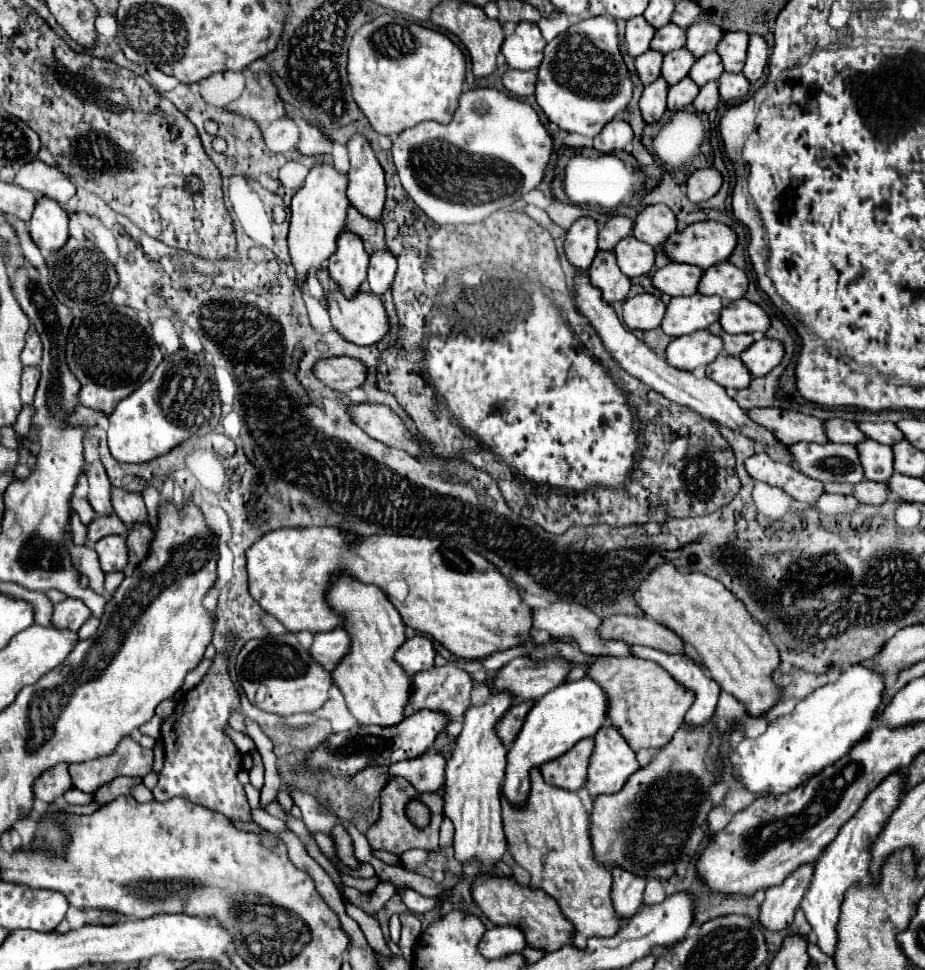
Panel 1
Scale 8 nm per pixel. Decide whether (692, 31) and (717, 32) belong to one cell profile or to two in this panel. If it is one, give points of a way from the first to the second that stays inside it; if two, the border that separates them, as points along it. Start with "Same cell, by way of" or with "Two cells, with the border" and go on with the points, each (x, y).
Same cell, by way of (705, 27)

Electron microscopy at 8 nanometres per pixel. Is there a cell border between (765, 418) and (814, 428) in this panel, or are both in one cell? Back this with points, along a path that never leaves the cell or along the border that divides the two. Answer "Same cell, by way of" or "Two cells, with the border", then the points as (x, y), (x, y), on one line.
Same cell, by way of (767, 420)

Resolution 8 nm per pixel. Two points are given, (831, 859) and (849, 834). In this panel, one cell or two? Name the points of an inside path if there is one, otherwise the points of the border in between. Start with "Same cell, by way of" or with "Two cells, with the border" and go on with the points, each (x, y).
Same cell, by way of (841, 846)

